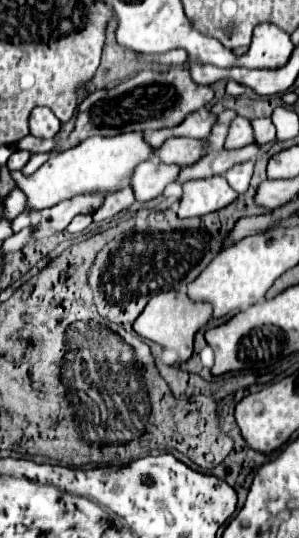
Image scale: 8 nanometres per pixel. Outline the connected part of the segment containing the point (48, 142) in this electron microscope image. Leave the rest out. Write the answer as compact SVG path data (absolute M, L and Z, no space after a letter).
M172 66L168 72L144 70L110 90L90 92L78 106L74 118L74 130L68 140L57 142L55 139L39 139L29 134L18 142L17 147L20 150L28 150L31 154L48 153L52 150L61 152L66 150L66 146L76 146L78 142L82 142L82 138L88 138L90 134L110 136L110 134L130 132L130 130L172 128L180 124L190 112L208 106L212 98L214 92L210 90L210 86L196 84L190 78L186 66Z

